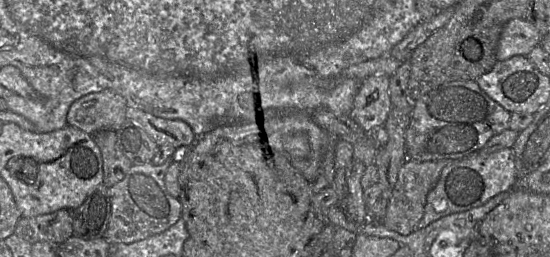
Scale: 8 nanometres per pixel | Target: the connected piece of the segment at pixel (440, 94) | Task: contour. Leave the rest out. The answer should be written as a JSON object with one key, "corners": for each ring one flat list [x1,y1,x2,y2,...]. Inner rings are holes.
{"corners":[[476,80,446,82,414,101,412,118,405,135,407,158,416,161,461,159,481,150,494,136,510,129,511,113,494,101]]}

